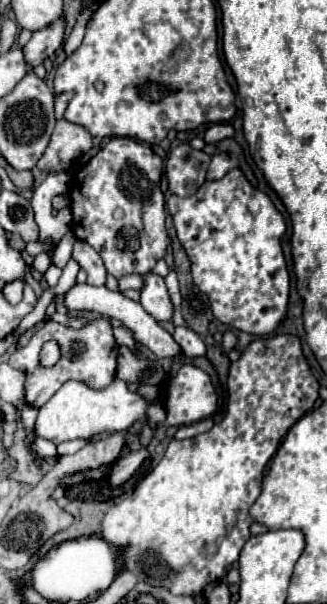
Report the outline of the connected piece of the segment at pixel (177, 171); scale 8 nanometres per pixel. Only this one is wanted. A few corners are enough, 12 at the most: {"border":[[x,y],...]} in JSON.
{"border":[[190,144],[170,150],[172,194],[194,194],[206,180],[210,156]]}

